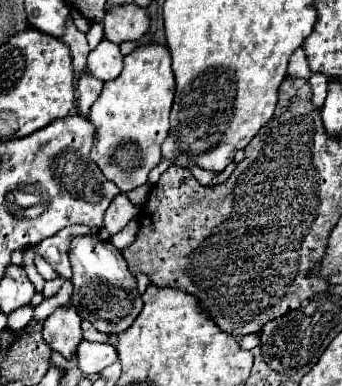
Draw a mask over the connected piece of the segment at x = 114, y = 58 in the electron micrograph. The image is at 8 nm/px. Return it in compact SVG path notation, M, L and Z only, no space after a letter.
M103 38L99 42L99 46L89 52L87 68L89 68L91 76L95 76L103 82L117 78L123 70L123 54L119 52L119 46Z

